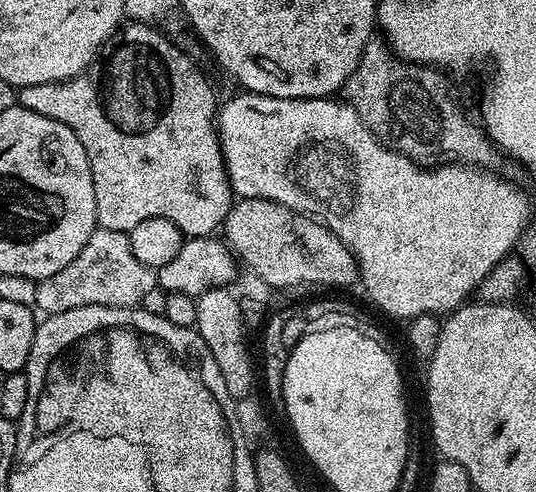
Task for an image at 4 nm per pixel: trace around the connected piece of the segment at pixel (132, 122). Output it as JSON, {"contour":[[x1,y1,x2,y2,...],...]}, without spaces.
{"contour":[[128,21,108,38,107,43,99,50,99,55,90,62,76,78,67,78,63,82,49,84,33,84,22,87,17,94,18,105,29,108,29,112,37,112,41,116,49,116,49,120,57,120,69,128,81,140,81,148,85,148,85,156,89,156,89,164,93,172,93,192,97,200,96,223,105,230,122,230,130,232,141,224,141,220,164,218,173,220,177,228,187,238,206,238,214,235,223,225,233,205,233,191,229,184,227,165,223,159,223,146,219,142,217,129,217,101,211,82,199,71,199,66,183,50,178,50,163,34,158,34,154,25,146,22]]}

